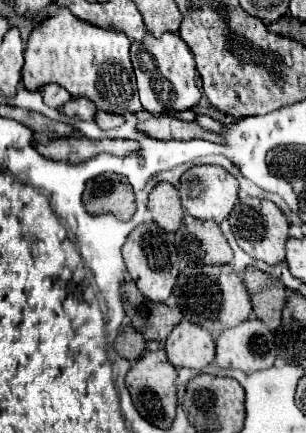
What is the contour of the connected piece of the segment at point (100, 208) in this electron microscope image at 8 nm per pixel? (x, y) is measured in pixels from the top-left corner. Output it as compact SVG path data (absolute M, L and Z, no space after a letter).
M105 174L93 180L93 184L85 190L83 202L91 214L113 214L123 222L131 220L137 210L131 184L117 174Z

